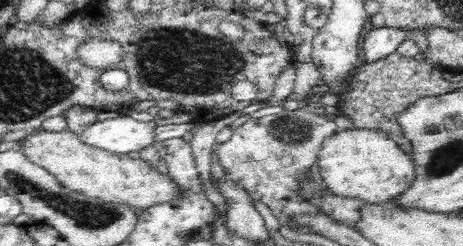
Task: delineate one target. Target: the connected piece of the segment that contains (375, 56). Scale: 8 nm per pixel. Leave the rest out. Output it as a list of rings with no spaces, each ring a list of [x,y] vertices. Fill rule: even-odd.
[[[391,27],[372,28],[363,36],[361,52],[363,60],[383,60],[397,50],[397,46],[407,39],[404,30]]]

